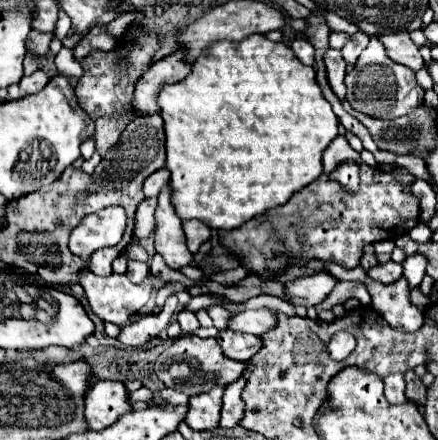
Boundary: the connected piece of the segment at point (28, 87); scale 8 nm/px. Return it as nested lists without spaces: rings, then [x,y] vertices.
[[[37,70],[31,76],[23,76],[19,86],[23,94],[35,94],[35,92],[41,92],[47,86],[47,82],[49,82],[49,76],[43,70]]]

